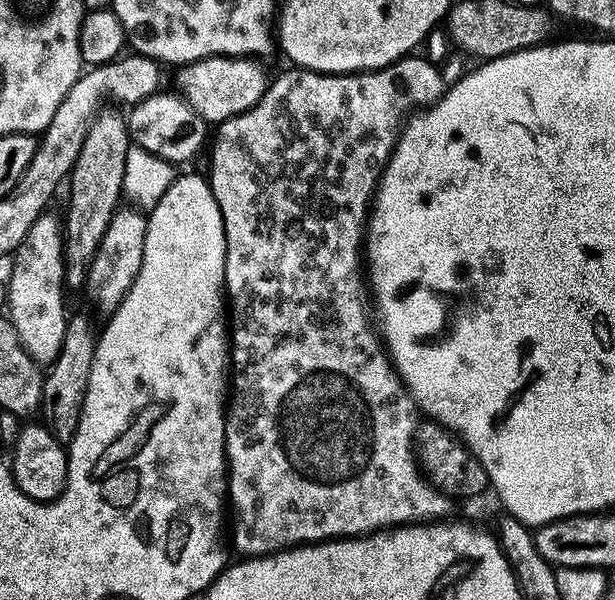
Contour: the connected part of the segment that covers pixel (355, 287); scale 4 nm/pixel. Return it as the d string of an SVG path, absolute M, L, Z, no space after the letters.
M417 54L395 62L390 68L381 68L378 72L352 72L349 76L289 71L293 72L285 72L278 80L276 78L270 83L266 96L254 109L231 118L216 129L211 144L213 165L207 171L207 179L219 202L219 210L223 210L227 234L225 292L227 308L231 313L232 372L231 403L225 417L225 455L229 470L227 500L232 515L233 512L237 515L237 521L233 524L233 544L245 558L273 556L277 552L303 548L307 544L371 536L375 532L388 532L411 524L441 522L452 517L449 515L455 508L454 501L426 480L421 465L417 463L415 445L419 409L409 393L409 387L401 381L375 323L371 311L371 288L363 271L363 249L367 244L369 217L373 198L377 195L377 185L381 183L381 174L401 141L401 133L410 113L431 108L445 97L445 72L428 58Z

